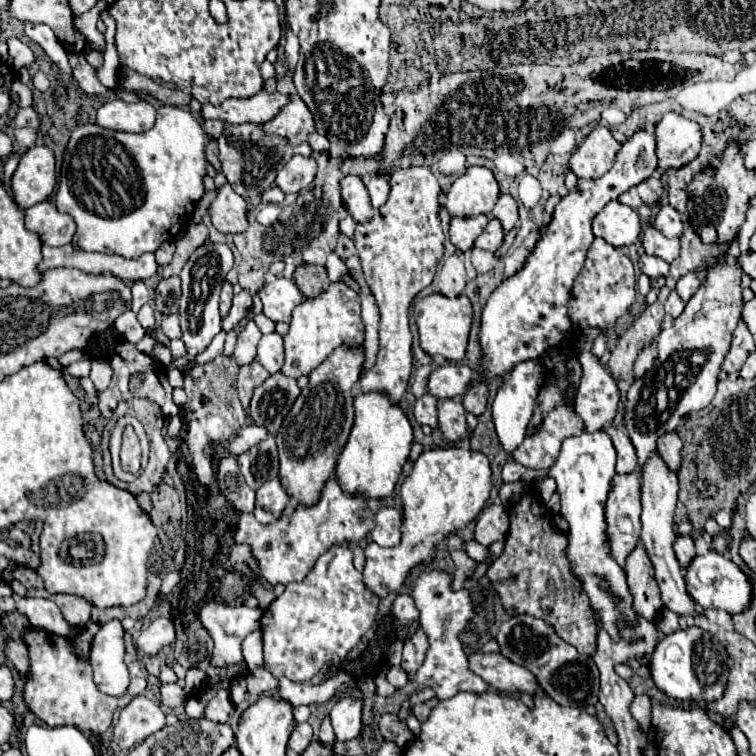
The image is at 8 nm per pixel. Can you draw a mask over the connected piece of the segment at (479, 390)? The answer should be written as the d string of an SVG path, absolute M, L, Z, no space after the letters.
M476 382L474 386L470 386L464 394L464 400L462 400L466 412L472 412L474 416L480 416L484 410L486 410L486 404L488 404L488 388L484 382Z

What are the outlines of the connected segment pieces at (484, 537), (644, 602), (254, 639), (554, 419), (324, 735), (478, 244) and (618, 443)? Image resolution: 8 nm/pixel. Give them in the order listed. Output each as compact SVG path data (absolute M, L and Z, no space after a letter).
M502 504L486 506L476 524L476 540L482 546L490 546L496 540L504 540L508 528L510 528L508 510Z
M638 544L634 552L626 556L626 574L630 592L634 596L636 612L646 620L656 622L662 610L662 598L658 592L658 584L654 580L652 560L648 558L648 552L642 544Z
M254 630L252 634L248 634L242 642L242 654L244 654L244 660L250 668L250 672L254 672L256 668L260 668L264 662L262 662L262 634L260 630Z
M556 408L544 418L534 436L526 436L522 440L522 444L512 452L512 460L532 470L552 468L554 460L558 458L562 440L568 436L578 436L582 430L584 424L572 408Z
M326 716L326 718L322 718L319 740L322 742L326 742L326 744L334 744L334 730L332 730L332 724L330 724L330 718Z
M490 218L488 226L484 228L484 232L474 242L474 248L488 250L488 252L496 252L502 246L502 240L504 240L504 232L502 232L500 222L496 218Z
M612 424L604 426L604 432L610 436L616 452L618 452L618 474L632 472L636 468L636 450L634 450L630 438L626 436L626 432Z

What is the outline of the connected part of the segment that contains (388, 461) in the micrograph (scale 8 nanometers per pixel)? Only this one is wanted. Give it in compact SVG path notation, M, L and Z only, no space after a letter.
M360 392L354 396L356 420L350 438L338 458L336 476L348 494L362 494L366 498L388 496L400 474L412 444L412 426L398 404L392 404L386 392Z

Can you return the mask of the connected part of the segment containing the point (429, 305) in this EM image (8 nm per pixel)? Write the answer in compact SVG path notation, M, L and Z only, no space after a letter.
M442 294L424 296L424 298L416 300L416 304L414 304L414 318L418 324L418 332L420 332L420 348L426 354L430 354L430 356L440 354L452 362L462 360L462 356L466 352L466 344L468 344L470 326L472 326L472 304L464 294L456 296L452 300Z

